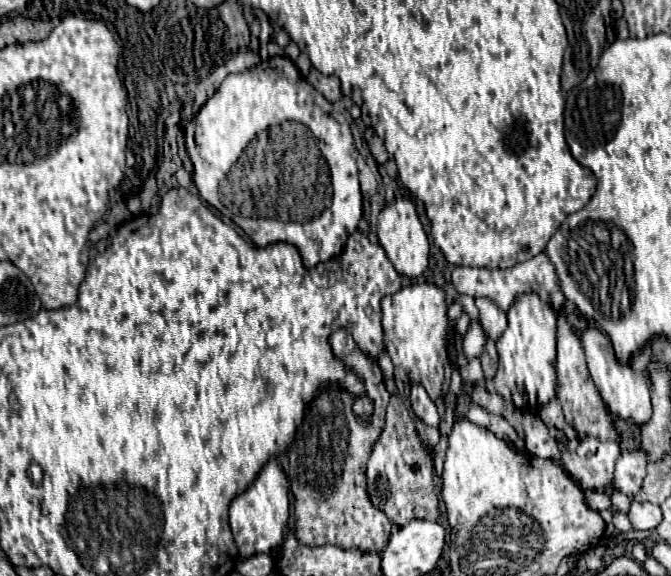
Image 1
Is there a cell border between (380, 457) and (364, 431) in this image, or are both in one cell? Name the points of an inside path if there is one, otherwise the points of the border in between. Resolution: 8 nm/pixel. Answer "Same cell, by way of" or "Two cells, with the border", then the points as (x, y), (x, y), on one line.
Two cells, with the border (390, 395), (383, 431), (373, 446), (371, 457), (367, 464), (366, 475), (367, 492), (371, 502), (387, 514), (394, 527)

